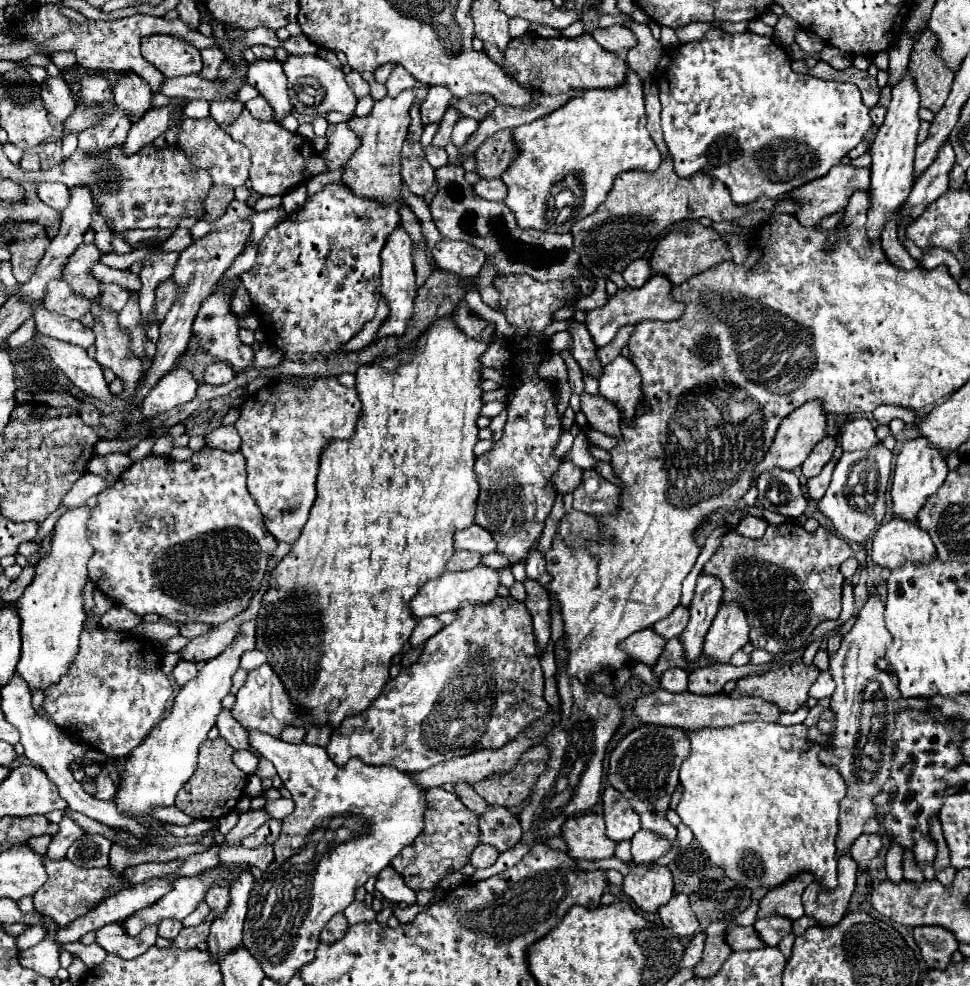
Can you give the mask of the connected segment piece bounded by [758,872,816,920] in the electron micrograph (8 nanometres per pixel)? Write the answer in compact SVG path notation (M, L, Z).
M802 872L794 878L790 878L788 882L772 888L762 900L760 900L760 910L758 910L758 918L768 916L768 914L780 914L786 916L790 920L796 920L804 914L800 896L804 892L804 888L808 884L812 884L816 878L810 872Z

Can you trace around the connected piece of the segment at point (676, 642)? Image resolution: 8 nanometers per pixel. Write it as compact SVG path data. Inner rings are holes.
M672 638L666 642L664 646L664 652L662 656L658 658L656 666L652 668L656 672L656 676L660 676L664 670L668 668L684 668L686 672L692 672L696 668L702 668L702 666L708 666L708 664L714 664L716 660L714 658L708 658L704 652L696 658L696 660L688 660L686 652L684 652L684 646L680 642L680 638Z

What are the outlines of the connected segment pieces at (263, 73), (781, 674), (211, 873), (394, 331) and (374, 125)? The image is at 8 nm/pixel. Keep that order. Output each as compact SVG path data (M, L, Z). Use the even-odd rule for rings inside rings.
M258 58L254 64L248 64L246 82L254 86L274 108L276 120L280 122L286 114L292 112L292 104L286 92L286 78L282 72L282 64L272 58Z
M796 662L782 666L780 670L740 678L730 696L758 696L766 702L774 702L782 712L794 712L808 700L808 688L818 674L816 666Z
M216 866L200 876L176 880L174 888L164 898L160 898L156 906L150 906L148 910L138 910L136 914L132 914L132 918L126 918L124 928L130 936L136 936L146 924L158 924L164 918L184 920L190 912L194 912L196 904L204 898L204 892L210 886L220 884L224 876L226 872Z
M396 228L388 236L380 258L382 258L382 296L388 302L390 314L388 314L388 326L380 326L374 342L378 342L384 336L400 336L404 332L406 322L412 316L412 304L416 298L416 282L412 270L412 240L404 228Z
M404 92L400 98L384 98L382 102L376 102L372 112L366 118L352 118L348 120L350 126L360 132L360 148L350 156L350 160L344 164L342 182L356 194L366 196L380 202L394 202L400 198L400 182L402 182L402 164L400 164L400 150L402 142L408 134L410 116L408 110L412 106L412 94Z

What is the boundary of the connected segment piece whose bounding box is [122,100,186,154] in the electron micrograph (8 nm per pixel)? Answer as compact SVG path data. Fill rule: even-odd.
M172 100L172 106L160 106L156 110L148 110L140 122L136 122L130 132L126 142L122 144L124 154L134 154L136 150L148 146L154 138L158 138L170 124L170 114L174 110L174 104L186 104L186 100Z

